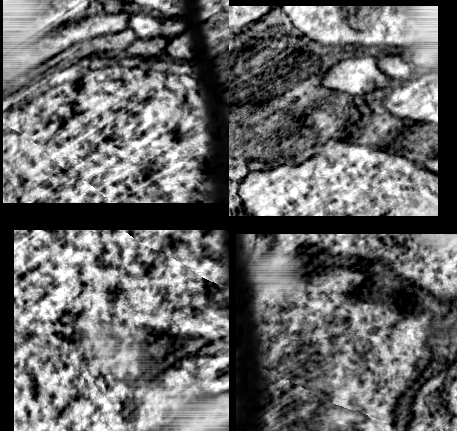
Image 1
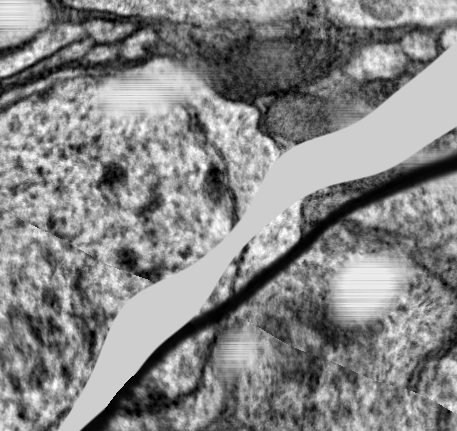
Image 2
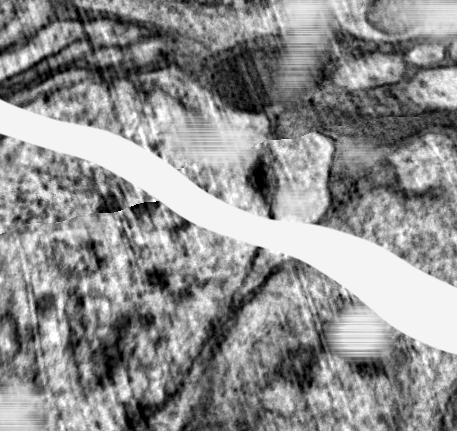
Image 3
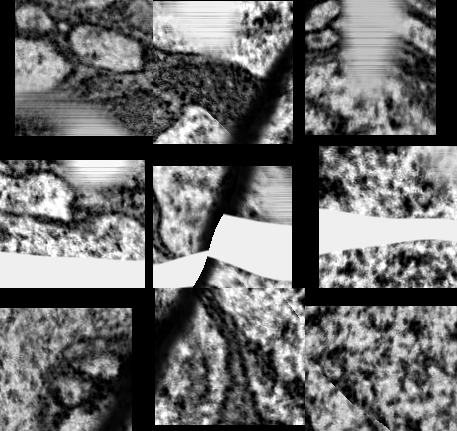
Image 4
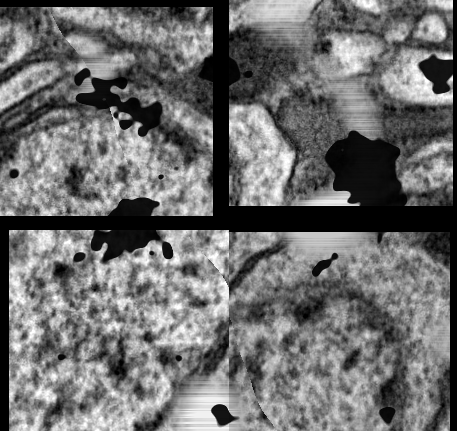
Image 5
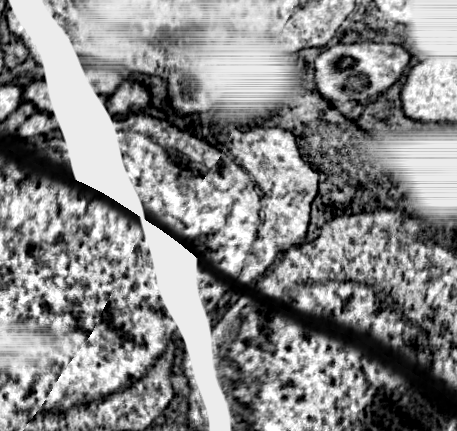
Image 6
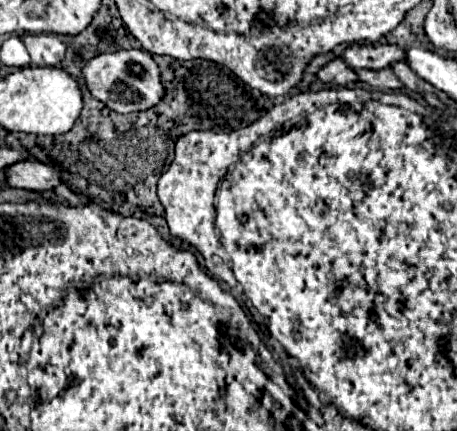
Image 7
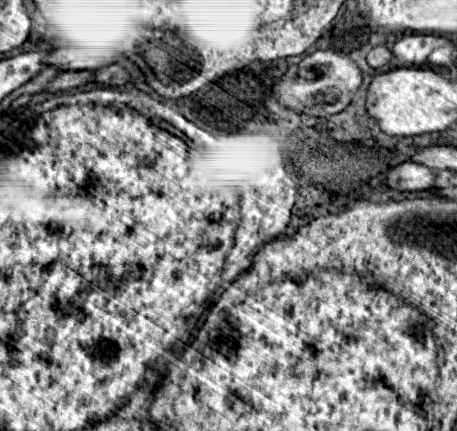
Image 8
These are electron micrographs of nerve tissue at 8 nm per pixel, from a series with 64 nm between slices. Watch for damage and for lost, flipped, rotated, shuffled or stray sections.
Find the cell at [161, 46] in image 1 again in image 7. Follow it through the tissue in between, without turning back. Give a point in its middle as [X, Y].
[384, 79]

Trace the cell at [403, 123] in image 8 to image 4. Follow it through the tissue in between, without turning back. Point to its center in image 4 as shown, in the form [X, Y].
[29, 66]

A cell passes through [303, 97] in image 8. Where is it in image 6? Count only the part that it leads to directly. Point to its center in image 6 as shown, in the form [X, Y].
[347, 73]

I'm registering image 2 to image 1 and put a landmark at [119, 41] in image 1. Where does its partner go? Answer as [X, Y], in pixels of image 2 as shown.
[82, 50]

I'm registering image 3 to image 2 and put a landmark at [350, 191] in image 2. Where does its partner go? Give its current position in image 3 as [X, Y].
[371, 138]

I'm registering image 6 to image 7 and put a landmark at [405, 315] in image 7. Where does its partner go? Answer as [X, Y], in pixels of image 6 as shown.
[40, 319]

